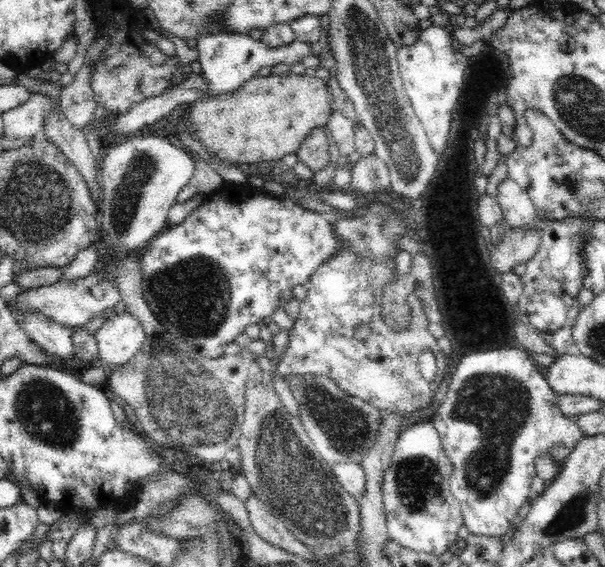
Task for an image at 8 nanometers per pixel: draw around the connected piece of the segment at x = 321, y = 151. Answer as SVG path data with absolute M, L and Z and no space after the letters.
M315 127L299 146L296 156L298 161L305 163L313 173L327 167L329 161L331 161L331 153L325 132L319 127Z

